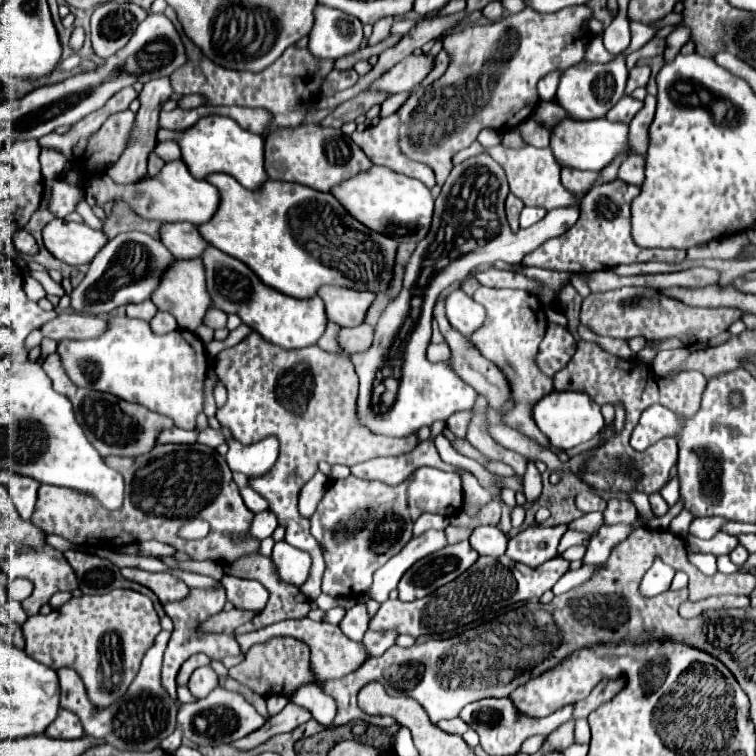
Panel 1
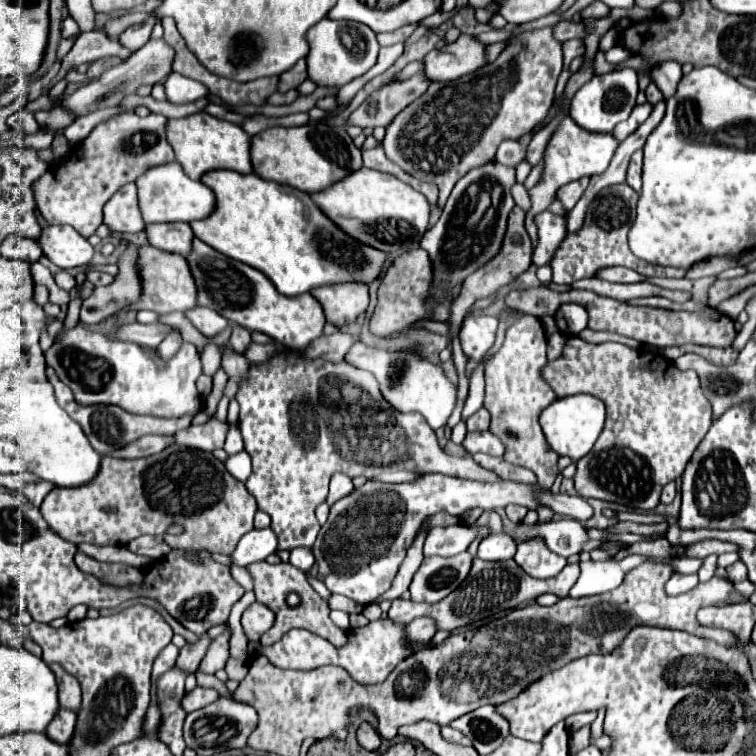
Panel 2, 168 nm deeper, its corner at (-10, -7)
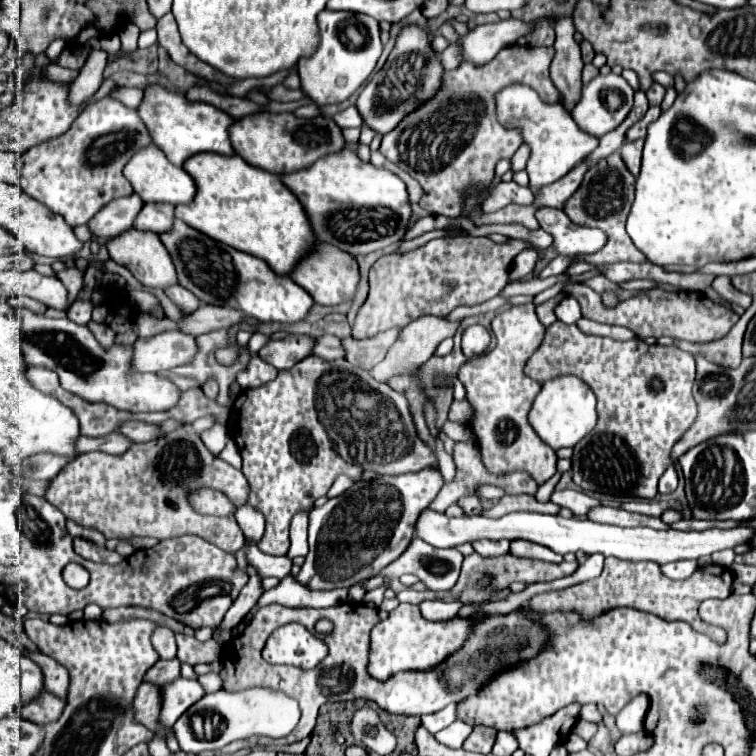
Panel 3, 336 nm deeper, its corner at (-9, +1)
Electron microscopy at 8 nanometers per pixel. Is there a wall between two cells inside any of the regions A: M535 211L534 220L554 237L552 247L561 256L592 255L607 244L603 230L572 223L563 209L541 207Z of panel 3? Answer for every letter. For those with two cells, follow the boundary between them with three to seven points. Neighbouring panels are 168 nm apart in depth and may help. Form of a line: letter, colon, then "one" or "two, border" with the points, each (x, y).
A: one

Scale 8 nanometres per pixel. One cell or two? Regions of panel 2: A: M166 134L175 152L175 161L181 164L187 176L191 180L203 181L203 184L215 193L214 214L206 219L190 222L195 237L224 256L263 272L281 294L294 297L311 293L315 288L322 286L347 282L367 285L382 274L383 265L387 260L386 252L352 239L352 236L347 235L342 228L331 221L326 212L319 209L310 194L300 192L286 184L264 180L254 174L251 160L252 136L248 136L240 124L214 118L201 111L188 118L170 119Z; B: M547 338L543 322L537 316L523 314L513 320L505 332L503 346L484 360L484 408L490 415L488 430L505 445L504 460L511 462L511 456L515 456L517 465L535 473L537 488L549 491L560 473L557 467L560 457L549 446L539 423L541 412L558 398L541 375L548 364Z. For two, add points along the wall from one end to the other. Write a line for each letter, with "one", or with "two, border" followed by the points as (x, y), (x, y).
A: two, border (253, 174), (240, 174), (234, 170), (212, 170), (208, 171), (201, 178), (202, 180)
B: one

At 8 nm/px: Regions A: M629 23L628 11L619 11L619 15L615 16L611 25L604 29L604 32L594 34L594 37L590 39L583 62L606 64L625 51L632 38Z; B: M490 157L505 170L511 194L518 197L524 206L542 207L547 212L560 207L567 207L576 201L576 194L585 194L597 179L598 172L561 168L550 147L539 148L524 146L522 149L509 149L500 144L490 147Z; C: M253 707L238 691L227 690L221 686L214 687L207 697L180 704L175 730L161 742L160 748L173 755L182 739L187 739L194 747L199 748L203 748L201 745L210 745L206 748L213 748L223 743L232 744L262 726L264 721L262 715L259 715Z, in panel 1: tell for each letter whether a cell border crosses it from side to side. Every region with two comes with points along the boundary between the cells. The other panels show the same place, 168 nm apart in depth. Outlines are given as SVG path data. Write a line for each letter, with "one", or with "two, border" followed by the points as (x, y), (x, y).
A: two, border (601, 33), (603, 46), (614, 57)
B: two, border (561, 168), (559, 172), (560, 182), (569, 191), (576, 193)
C: one

